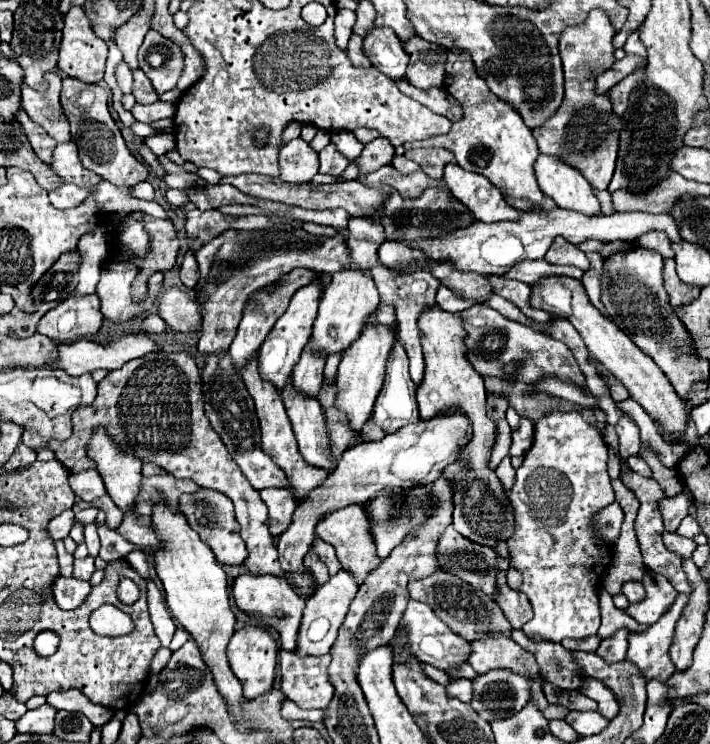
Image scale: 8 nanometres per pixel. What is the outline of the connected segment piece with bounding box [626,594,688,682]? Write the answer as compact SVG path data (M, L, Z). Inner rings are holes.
M678 594L668 614L664 614L656 624L648 626L648 630L628 636L626 660L638 666L648 680L666 682L674 674L674 664L670 660L668 648L672 646L674 626L686 604L688 596Z

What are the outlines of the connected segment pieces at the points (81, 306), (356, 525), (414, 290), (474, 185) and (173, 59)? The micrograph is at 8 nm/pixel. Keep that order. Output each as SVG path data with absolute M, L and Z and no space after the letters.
M96 294L74 296L46 312L38 324L40 334L58 340L74 340L74 336L94 336L100 332L104 316L100 312L100 300Z
M352 504L342 510L326 514L316 526L316 536L336 548L342 568L346 568L346 572L354 572L358 586L362 586L362 580L370 574L370 570L378 568L378 564L382 562L378 558L378 554L374 552L374 540L370 540L370 524L368 524L366 512L360 504Z
M382 264L372 268L372 276L376 282L376 288L380 292L380 300L384 304L394 304L396 318L398 318L398 340L404 346L408 358L410 358L410 376L414 384L420 384L424 378L424 356L418 336L418 316L424 308L432 306L436 302L436 292L442 286L438 278L434 278L430 272L414 272L414 274L394 274L392 270L384 268Z
M448 164L444 170L444 180L450 186L452 196L464 202L476 220L480 222L518 220L520 212L506 204L502 192L482 174L468 172L458 164Z
M154 30L146 34L138 60L140 70L144 70L158 94L172 90L184 68L184 56L180 52L180 46Z

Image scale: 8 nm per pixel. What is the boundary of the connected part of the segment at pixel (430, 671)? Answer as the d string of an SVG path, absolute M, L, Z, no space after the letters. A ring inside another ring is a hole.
M424 664L424 672L426 672L426 676L430 676L430 680L434 680L434 682L438 682L442 686L448 686L454 680L452 676L446 676L446 672L442 672L442 670L434 668L434 666L428 666L428 664Z

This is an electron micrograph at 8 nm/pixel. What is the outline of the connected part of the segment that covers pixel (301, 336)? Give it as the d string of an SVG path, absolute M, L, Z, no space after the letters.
M316 274L310 284L296 290L296 294L290 300L288 310L276 320L274 328L270 330L270 334L266 336L264 344L258 350L260 376L264 380L272 382L278 390L282 390L284 384L288 382L288 378L292 374L292 368L300 360L300 354L302 354L304 346L308 344L308 340L312 336L312 324L314 324L314 316L318 314L318 300L320 298L322 298L322 274Z

